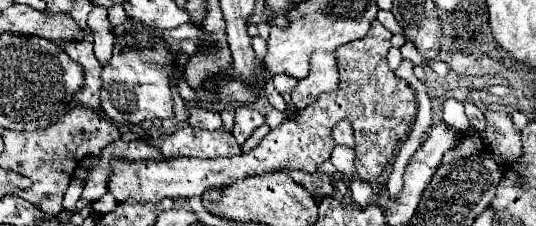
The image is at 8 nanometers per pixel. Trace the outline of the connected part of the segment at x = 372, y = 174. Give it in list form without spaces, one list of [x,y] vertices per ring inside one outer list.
[[[375,20],[367,32],[365,38],[349,42],[339,46],[337,54],[337,64],[339,64],[339,90],[331,92],[331,94],[321,94],[321,98],[299,110],[297,116],[287,118],[281,126],[273,128],[253,150],[233,156],[233,158],[213,158],[213,160],[201,160],[201,158],[173,158],[173,160],[113,160],[113,170],[107,182],[107,190],[113,194],[113,198],[117,200],[117,204],[127,202],[129,198],[133,200],[143,200],[143,202],[159,202],[163,198],[191,198],[191,196],[201,196],[205,190],[209,188],[221,188],[229,182],[235,182],[239,178],[247,178],[247,176],[255,176],[255,174],[267,174],[267,172],[275,172],[281,168],[293,168],[293,170],[305,170],[305,172],[315,172],[325,160],[329,160],[331,150],[335,146],[333,138],[331,138],[331,128],[341,122],[347,120],[353,126],[353,134],[355,140],[355,166],[357,175],[366,181],[379,176],[383,176],[381,172],[385,170],[387,162],[391,156],[395,156],[395,150],[399,146],[399,142],[405,138],[405,134],[411,132],[413,120],[417,116],[417,104],[415,104],[415,94],[407,82],[399,80],[393,70],[387,64],[387,52],[389,52],[389,42],[391,42],[391,32],[379,22]]]

